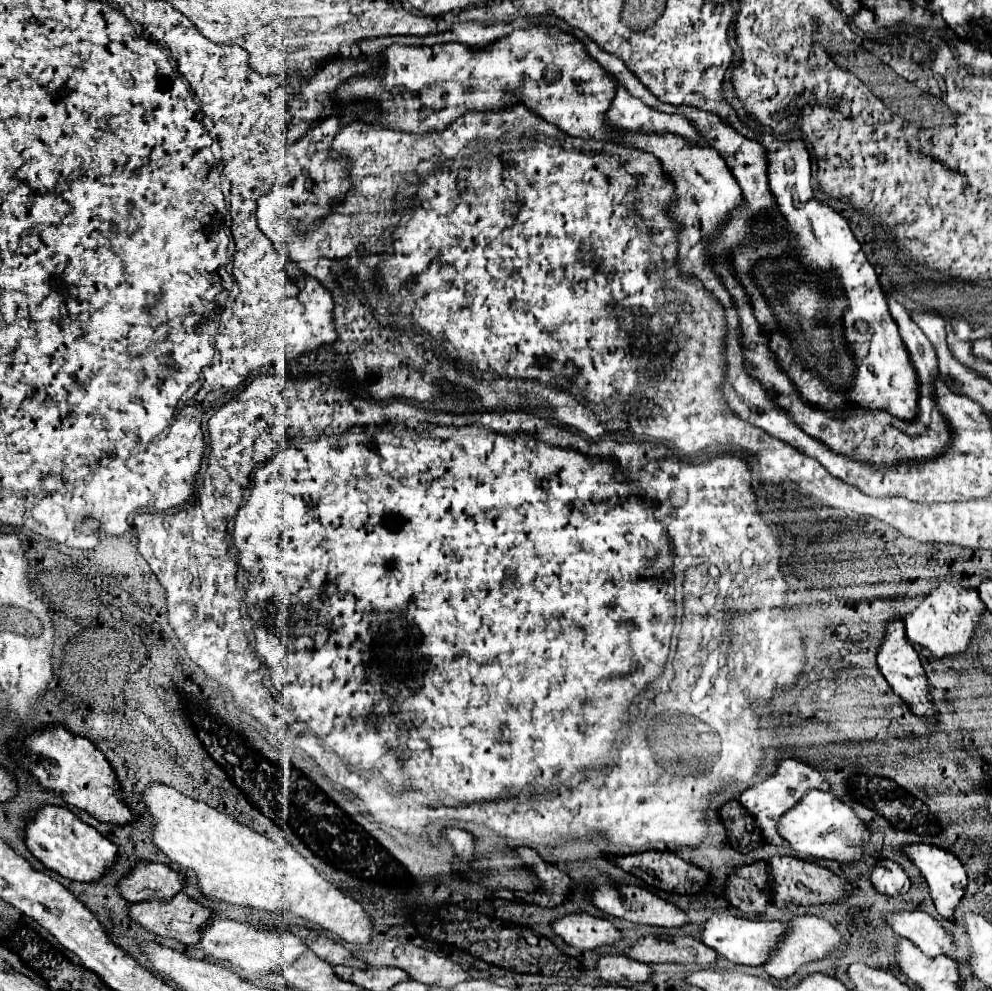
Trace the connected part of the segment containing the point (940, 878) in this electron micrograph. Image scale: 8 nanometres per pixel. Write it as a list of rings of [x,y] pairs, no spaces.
[[[928,843],[904,845],[902,853],[918,867],[920,875],[926,879],[938,913],[950,919],[968,883],[962,863],[952,853]]]

